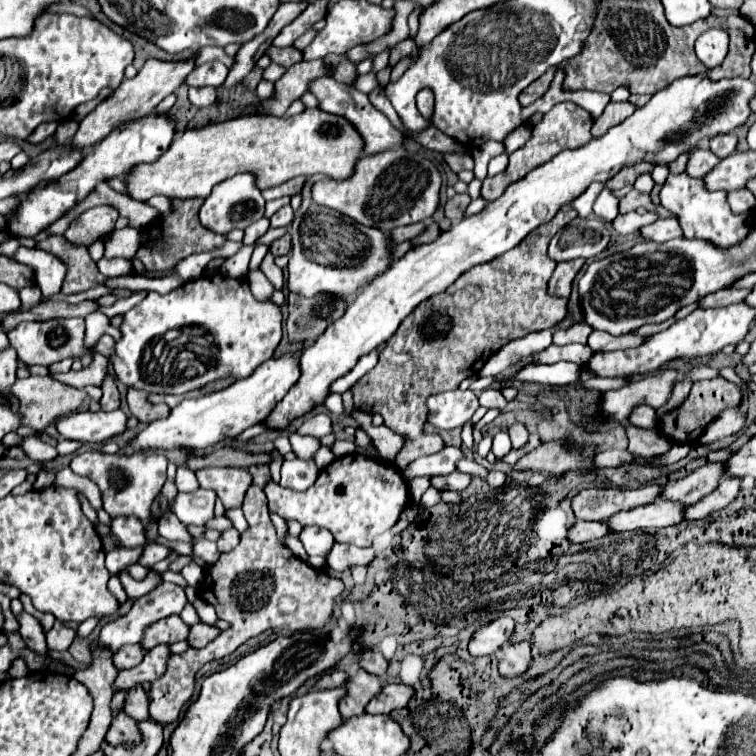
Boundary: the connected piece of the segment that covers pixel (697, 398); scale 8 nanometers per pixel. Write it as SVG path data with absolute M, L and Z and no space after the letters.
M714 378L714 380L702 380L702 382L694 382L686 402L668 412L662 420L660 420L660 430L664 432L664 436L670 438L672 444L690 444L694 440L698 440L704 434L704 428L716 420L716 416L726 410L726 408L734 408L738 406L742 400L740 388L734 382L728 382L726 378Z

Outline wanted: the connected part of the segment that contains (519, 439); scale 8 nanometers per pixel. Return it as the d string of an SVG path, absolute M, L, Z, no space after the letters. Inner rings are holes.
M514 423L510 428L508 428L507 433L512 442L512 448L522 448L527 442L527 429L520 423Z

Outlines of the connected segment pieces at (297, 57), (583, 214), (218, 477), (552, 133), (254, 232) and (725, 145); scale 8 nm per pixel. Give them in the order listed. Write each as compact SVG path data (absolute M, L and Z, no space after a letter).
M270 46L266 54L270 54L272 62L276 62L276 64L280 64L280 66L284 66L284 68L288 68L288 66L292 66L294 62L300 62L300 60L302 60L302 50L298 50L298 48L294 48L294 46L288 46L288 48Z
M590 184L588 190L582 196L578 196L578 200L572 200L570 206L578 212L580 218L588 218L592 214L592 204L594 204L596 196L602 192L602 188L604 188L604 184Z
M204 468L196 470L202 488L216 490L224 508L240 508L246 490L250 488L250 472L244 468Z
M570 102L556 104L548 114L544 114L544 120L532 128L532 138L528 140L528 144L524 144L518 152L510 154L508 168L502 174L496 174L496 176L484 180L482 198L486 198L488 202L500 198L512 182L524 178L528 172L532 172L540 164L550 162L558 152L568 150L568 148L580 148L580 146L588 144L592 140L592 134L590 134L592 124L594 124L594 118L584 108L578 108L578 104L570 104Z
M262 218L262 220L254 222L252 226L248 226L244 230L244 244L252 244L256 238L260 238L262 234L266 234L268 228L270 228L270 220L268 218Z
M734 132L720 134L720 136L714 136L714 140L710 140L710 150L718 158L726 158L726 156L734 154L736 152L736 146L738 146L738 136Z

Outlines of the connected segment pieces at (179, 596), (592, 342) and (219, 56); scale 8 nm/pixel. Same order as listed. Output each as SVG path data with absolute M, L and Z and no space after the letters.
M164 582L164 584L156 586L152 592L148 592L146 596L138 598L138 600L132 604L132 610L130 610L128 614L118 616L116 620L104 624L102 630L100 630L100 642L98 642L98 644L100 644L102 648L108 648L110 652L118 652L118 648L122 648L122 646L126 646L126 644L138 644L138 642L142 640L144 630L146 630L150 624L154 624L154 622L158 622L158 620L162 620L162 618L166 618L166 616L180 614L186 604L188 604L188 600L186 600L184 588L178 586L178 584Z
M592 332L590 338L588 338L588 346L598 352L606 352L606 350L620 350L620 348L634 348L634 346L640 346L636 344L636 338L638 336L632 336L632 334L626 334L626 336L612 336L612 334L606 334L606 332Z
M200 48L196 52L196 64L210 63L214 61L226 62L228 68L232 66L232 58L224 54L222 48Z

